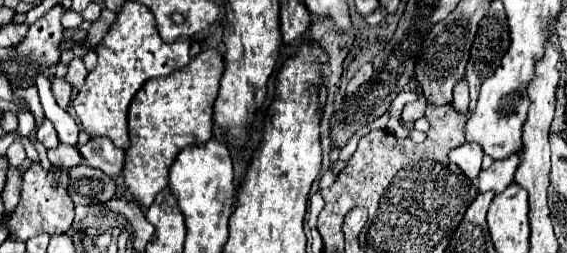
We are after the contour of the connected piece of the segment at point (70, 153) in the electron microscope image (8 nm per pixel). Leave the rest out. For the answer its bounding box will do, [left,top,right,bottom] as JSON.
[48,145,86,169]

